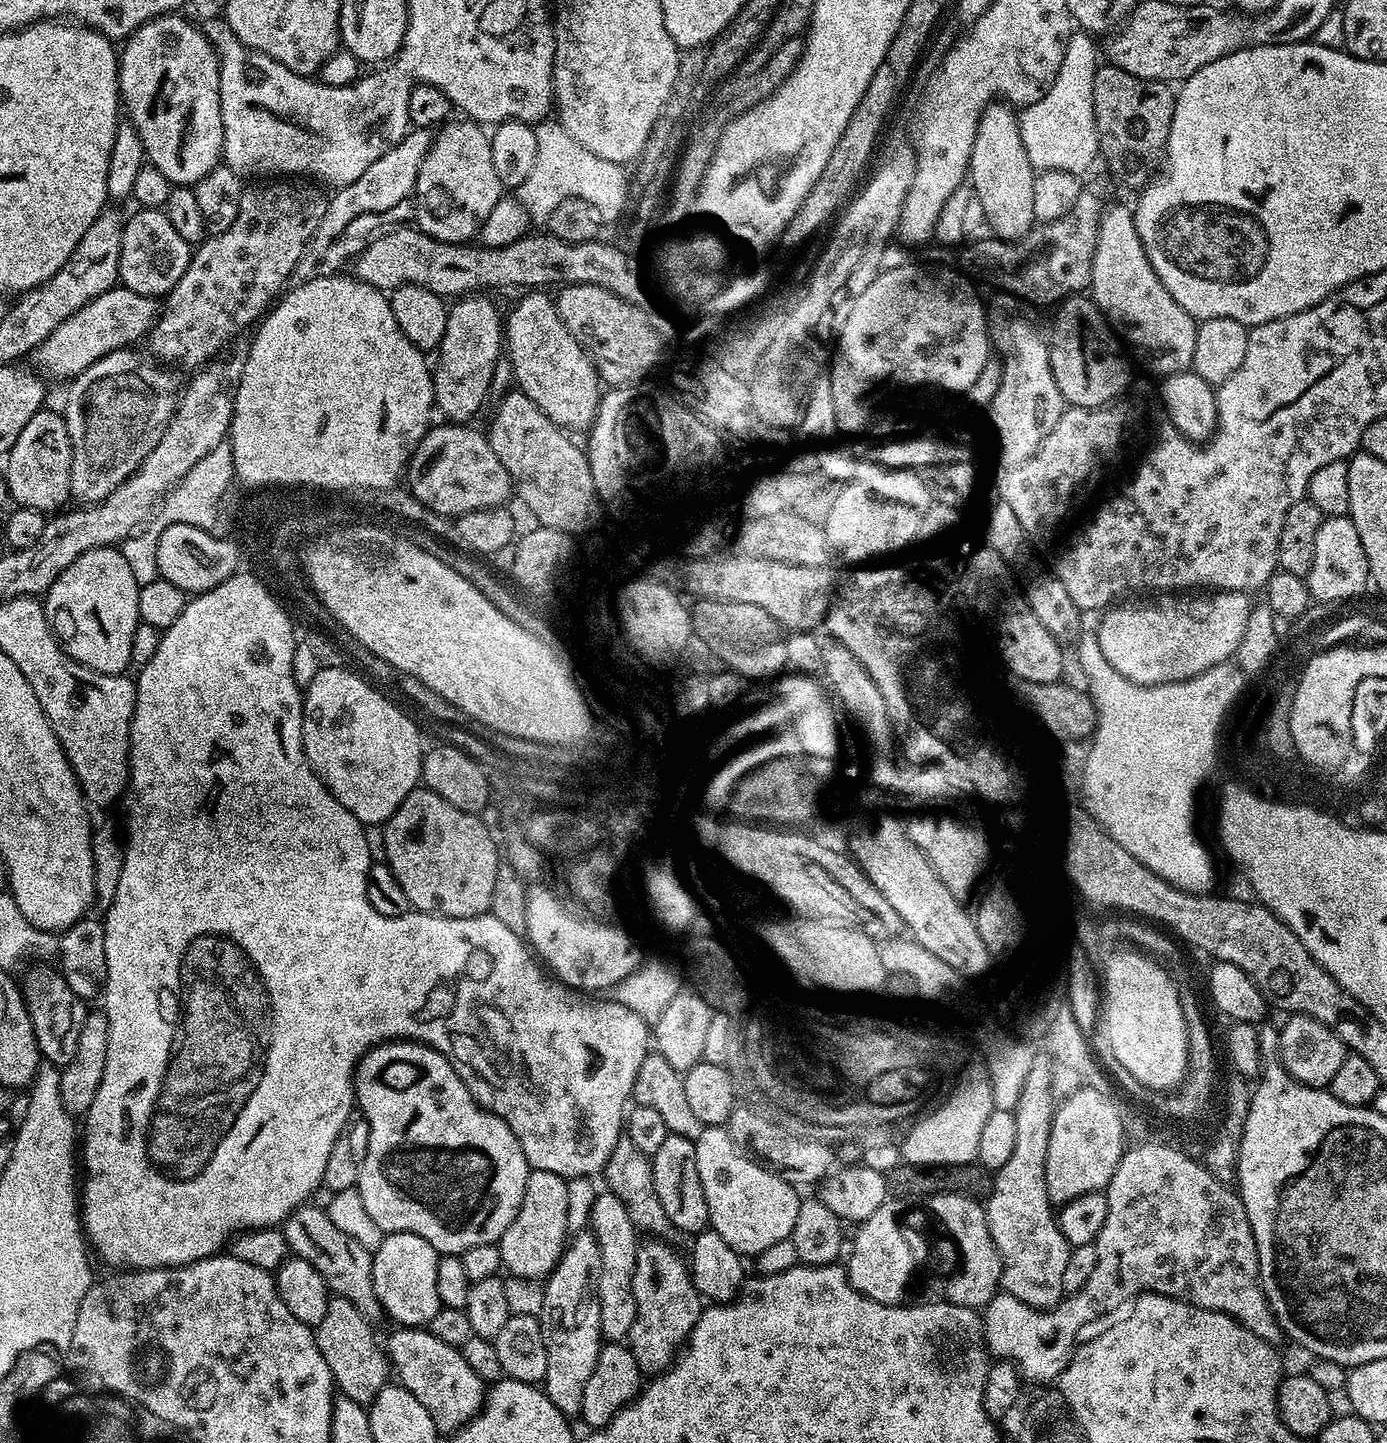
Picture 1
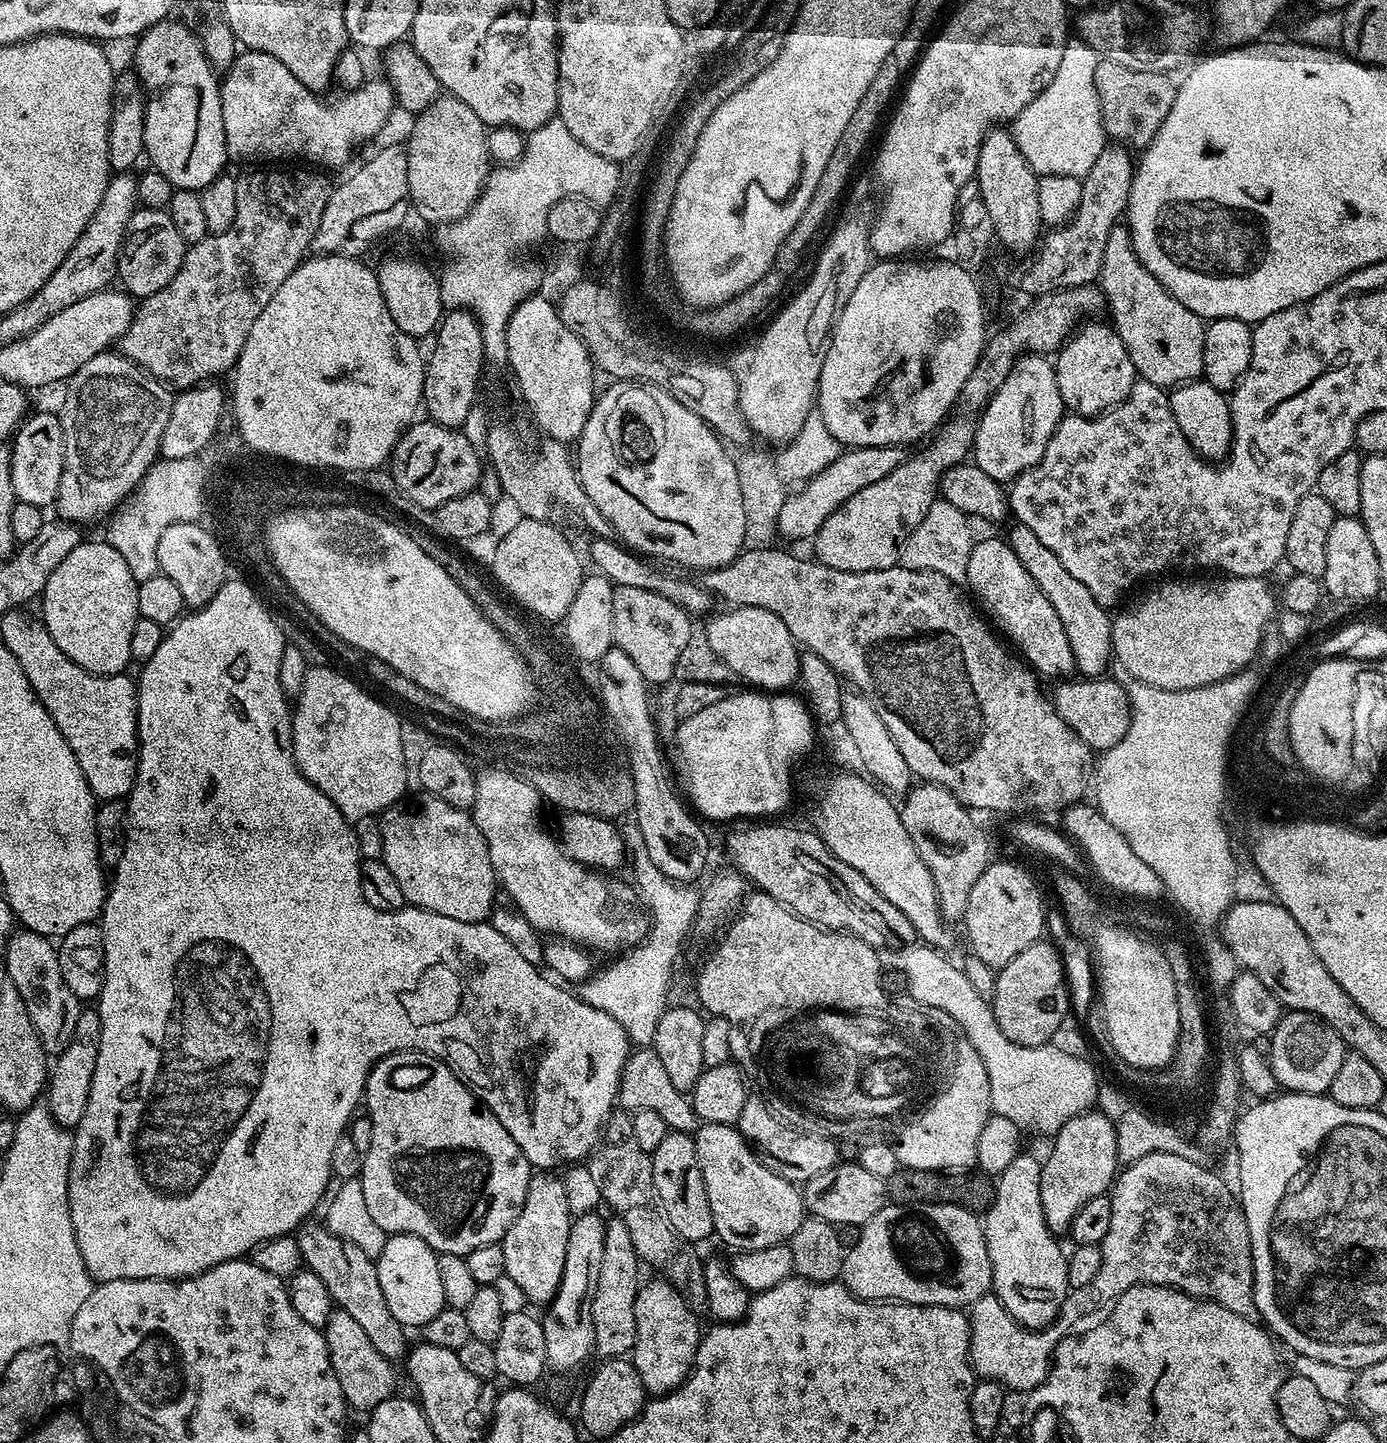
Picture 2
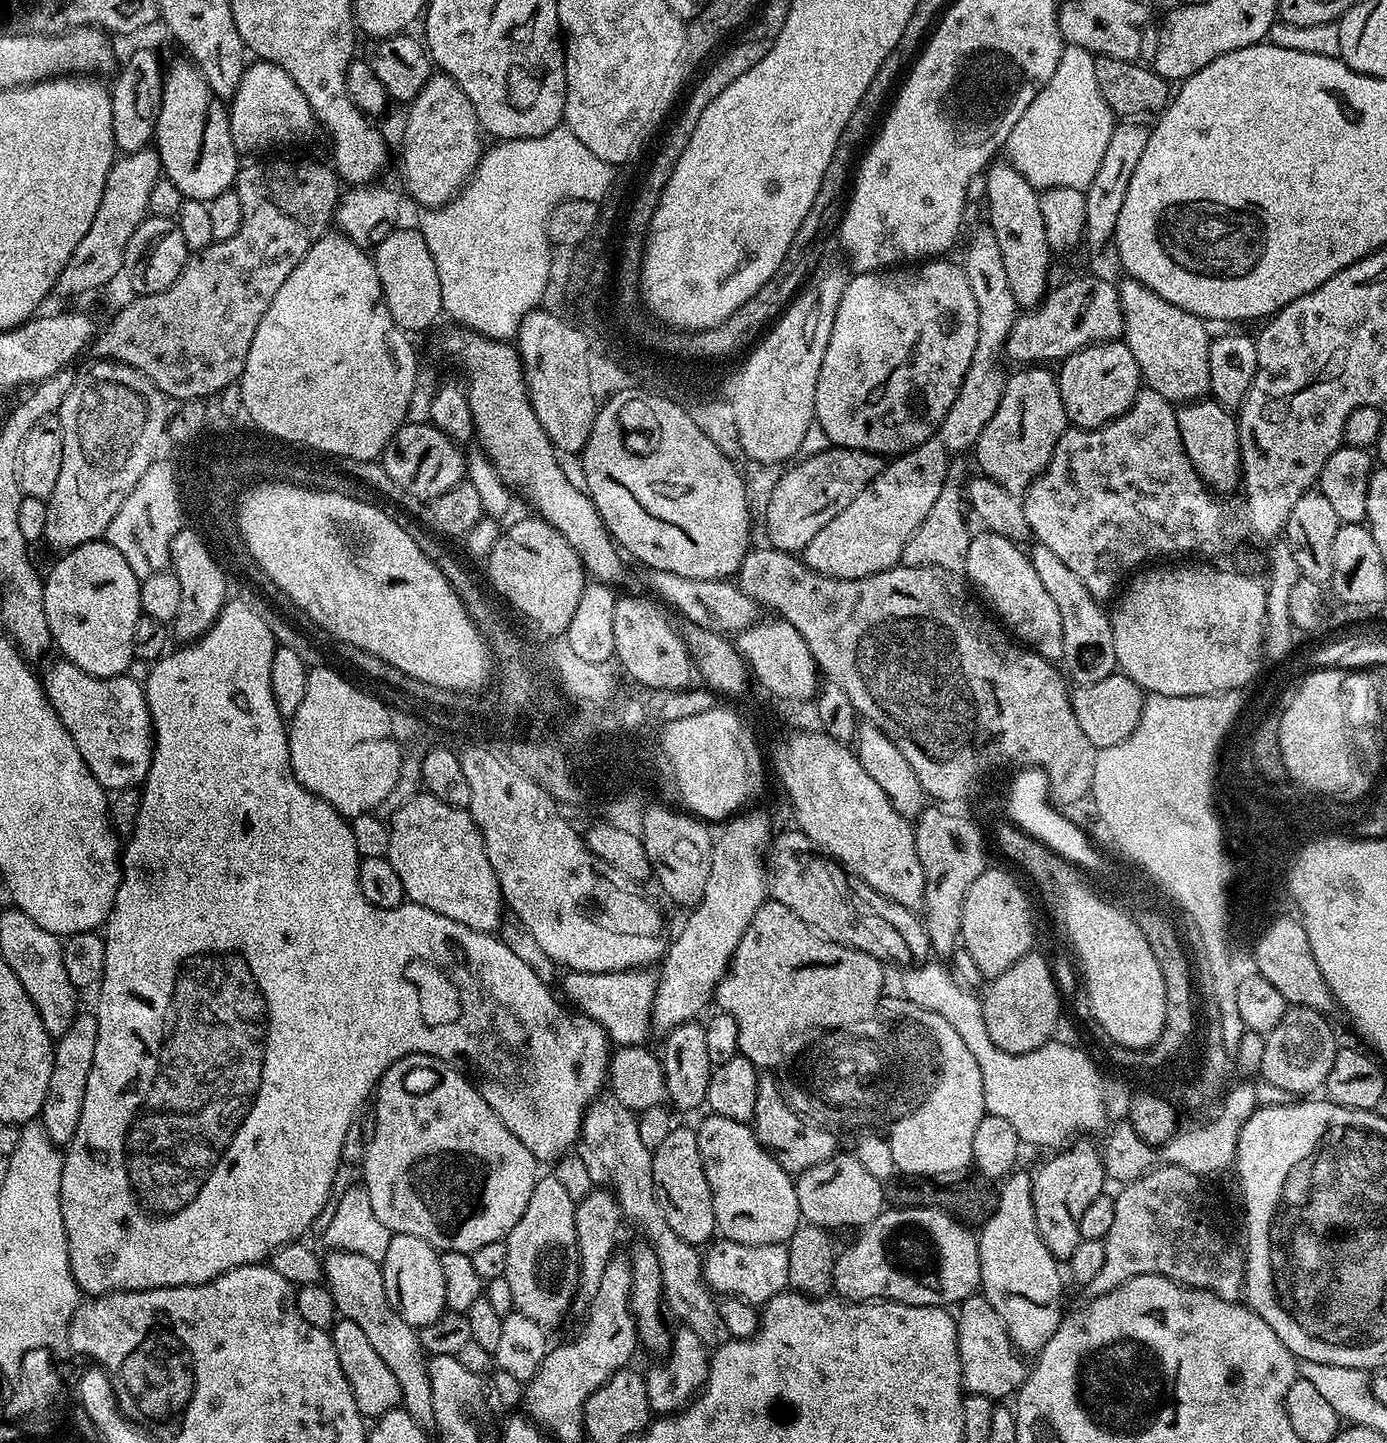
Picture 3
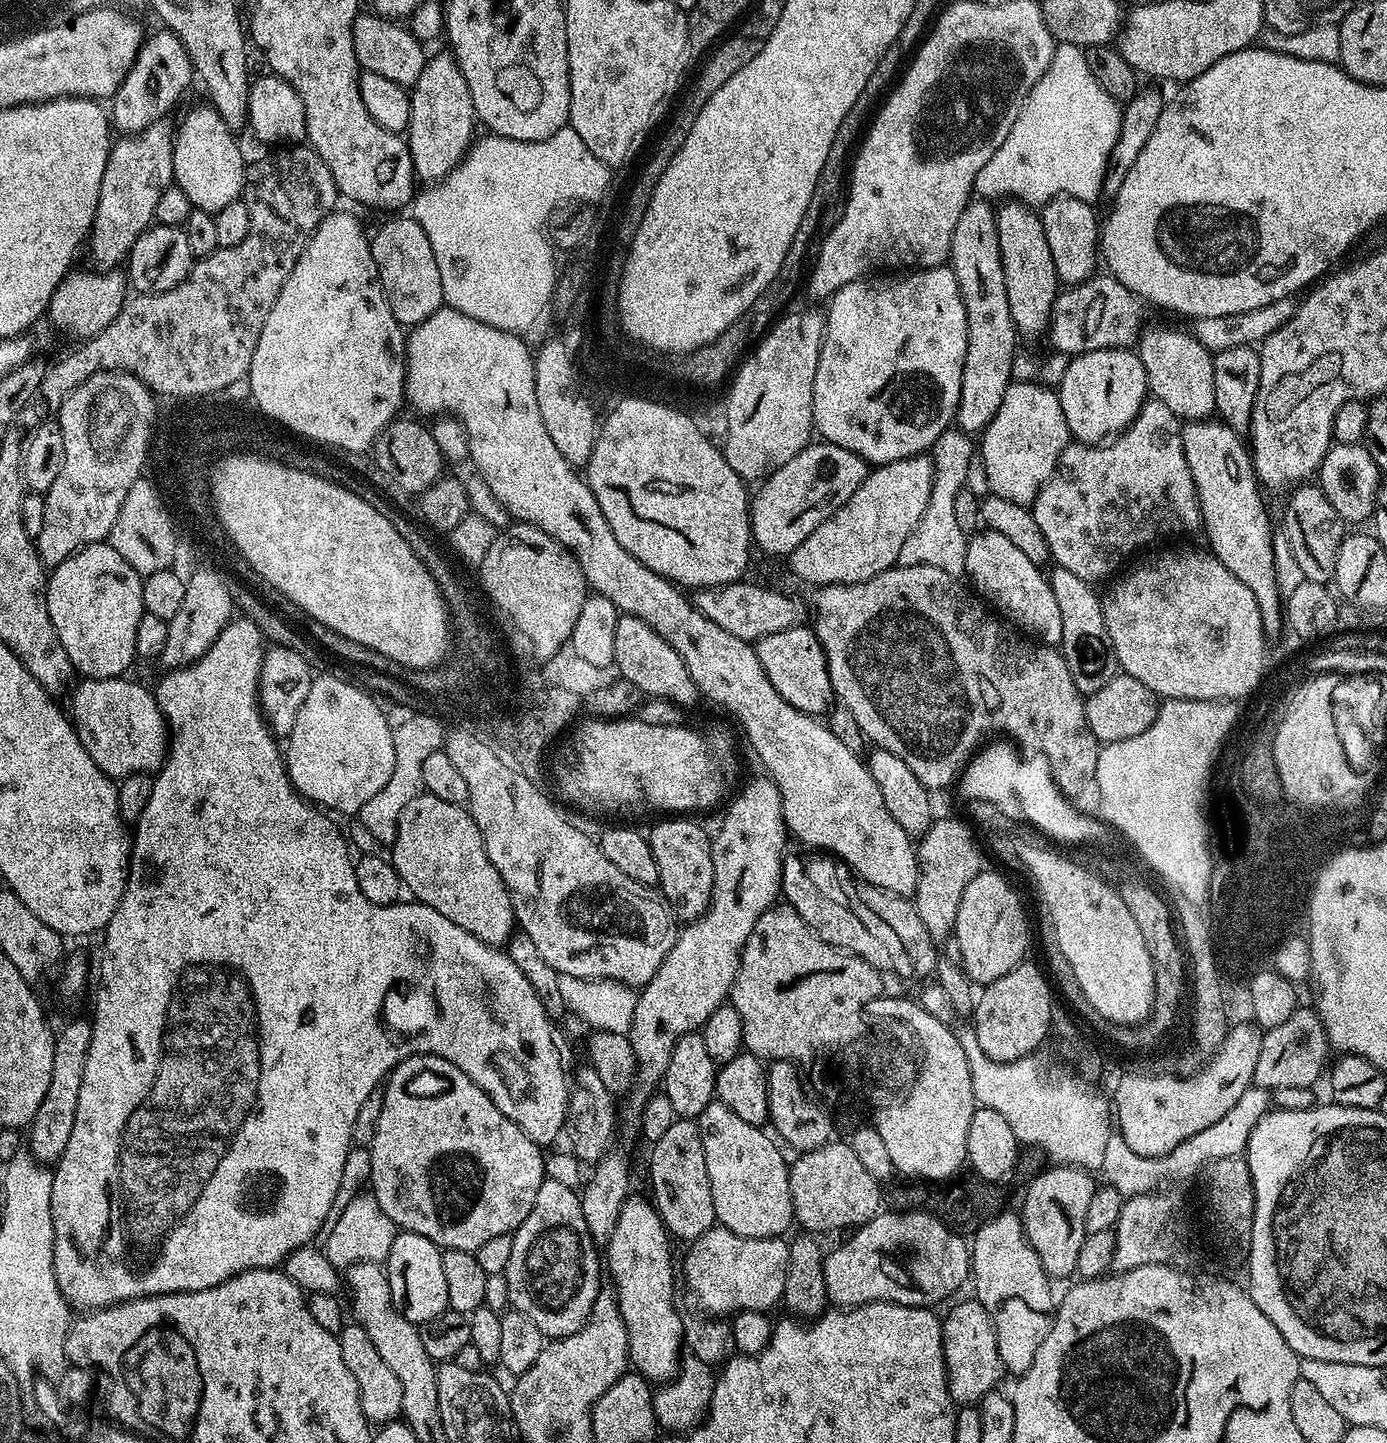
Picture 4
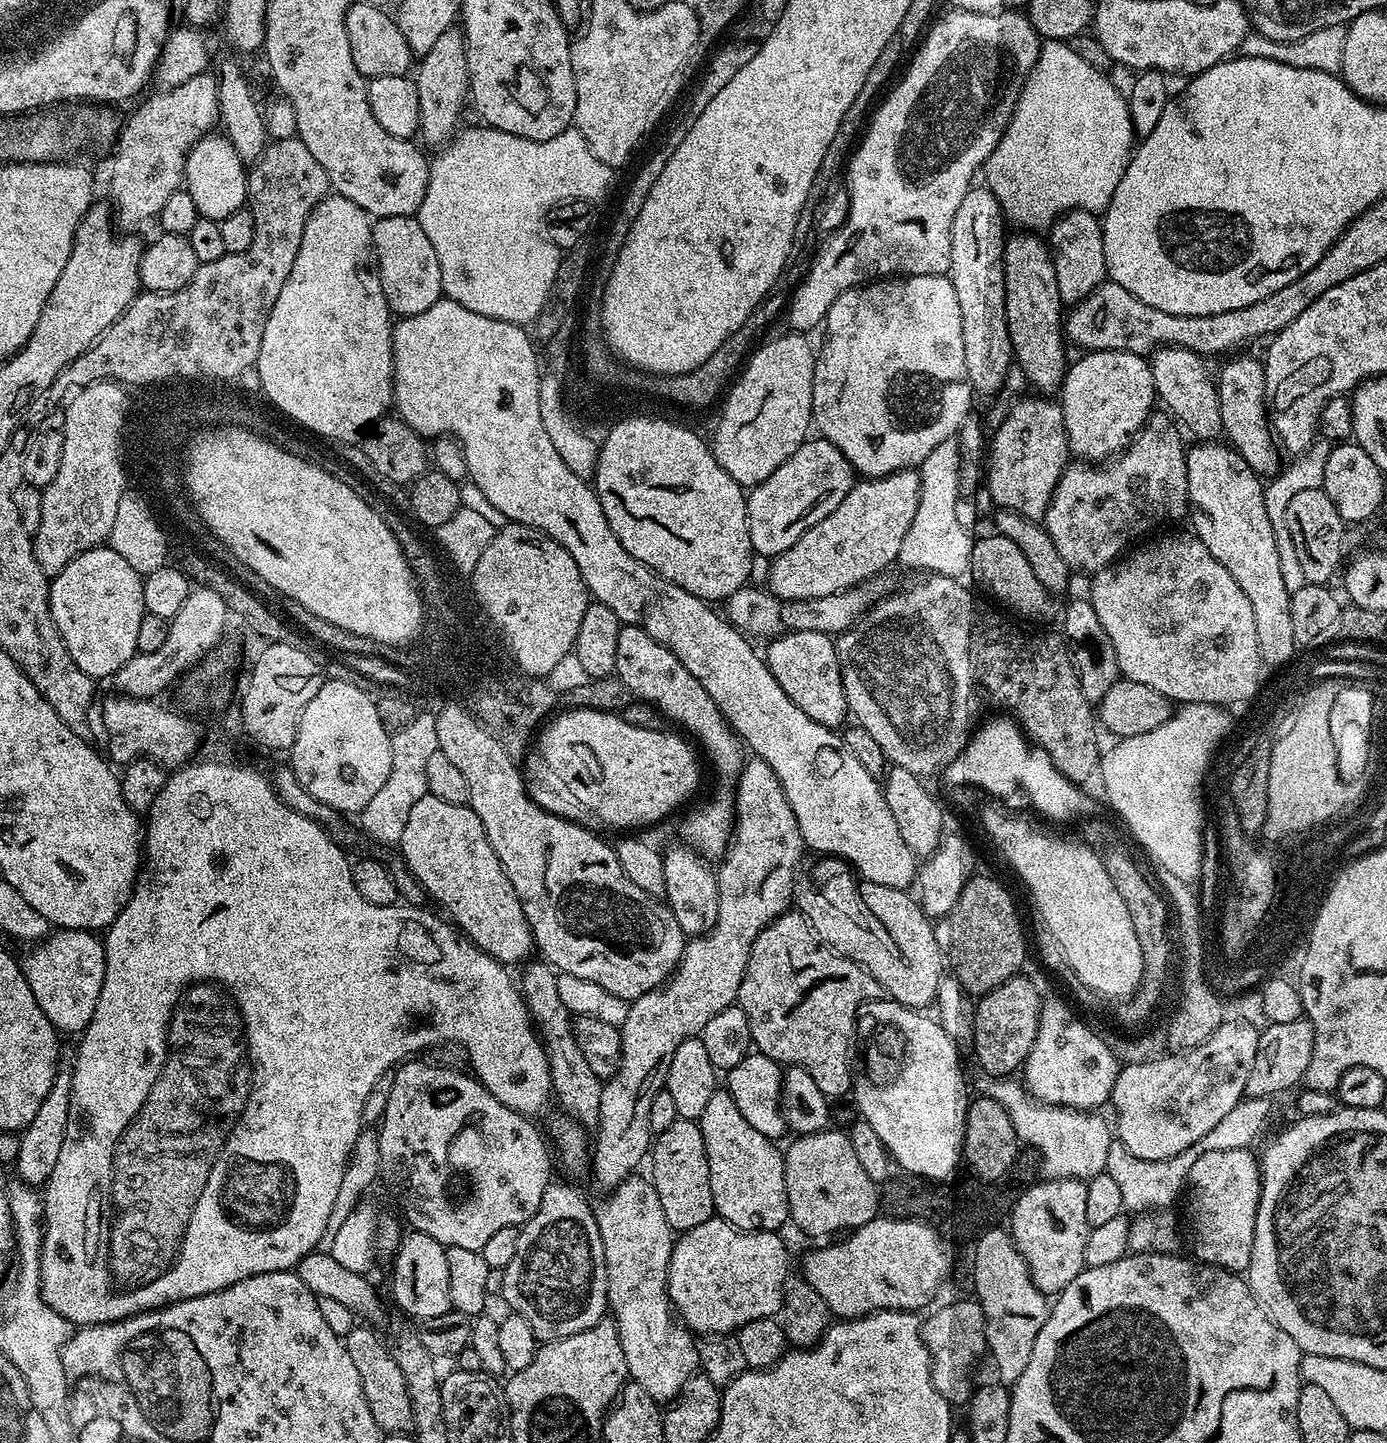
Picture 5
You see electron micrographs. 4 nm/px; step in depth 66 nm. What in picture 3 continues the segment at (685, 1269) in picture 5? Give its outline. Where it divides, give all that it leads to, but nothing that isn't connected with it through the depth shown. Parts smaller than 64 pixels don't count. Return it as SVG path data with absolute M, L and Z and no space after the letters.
M720 1238L707 1251L702 1256L704 1280L713 1293L725 1297L738 1296L753 1306L763 1306L767 1300L788 1288L788 1250L784 1244L742 1246L742 1242Z

